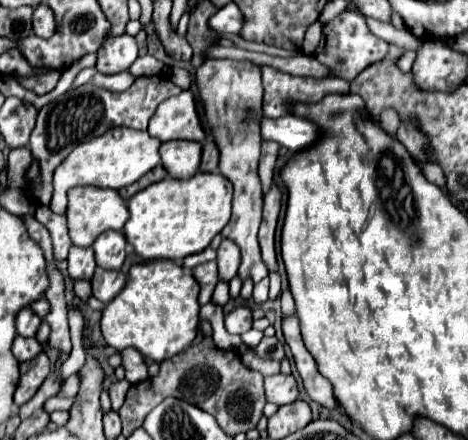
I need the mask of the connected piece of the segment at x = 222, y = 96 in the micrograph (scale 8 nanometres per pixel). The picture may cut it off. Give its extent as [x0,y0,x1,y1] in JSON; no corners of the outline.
[195,59,267,283]

